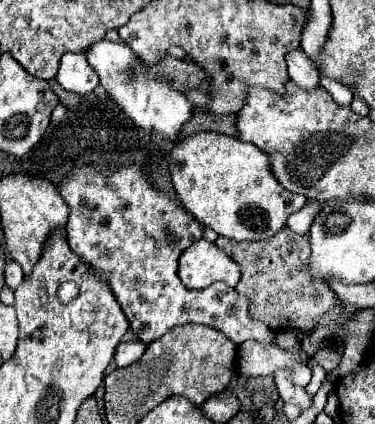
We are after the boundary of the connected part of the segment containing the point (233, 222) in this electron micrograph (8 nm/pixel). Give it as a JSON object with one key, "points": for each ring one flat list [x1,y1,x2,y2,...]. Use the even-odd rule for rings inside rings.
{"points":[[197,132,185,140,175,142,169,158,171,182,177,196,181,198,185,210,193,214,203,226,213,228,219,236,229,240,267,240,275,236,287,222,293,212,299,212,307,198,301,194,287,192,269,170,269,156,249,142,241,142,235,136,217,134,217,132]]}

